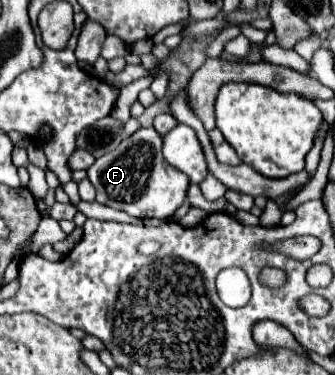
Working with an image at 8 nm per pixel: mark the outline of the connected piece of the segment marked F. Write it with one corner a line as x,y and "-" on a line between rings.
141,128
133,136
125,138
115,150
97,158
95,164
87,170
89,180
97,190
97,202
115,210
123,210
133,218
171,218
175,210
185,202
190,180
187,174
165,162
161,146
163,140
153,128

